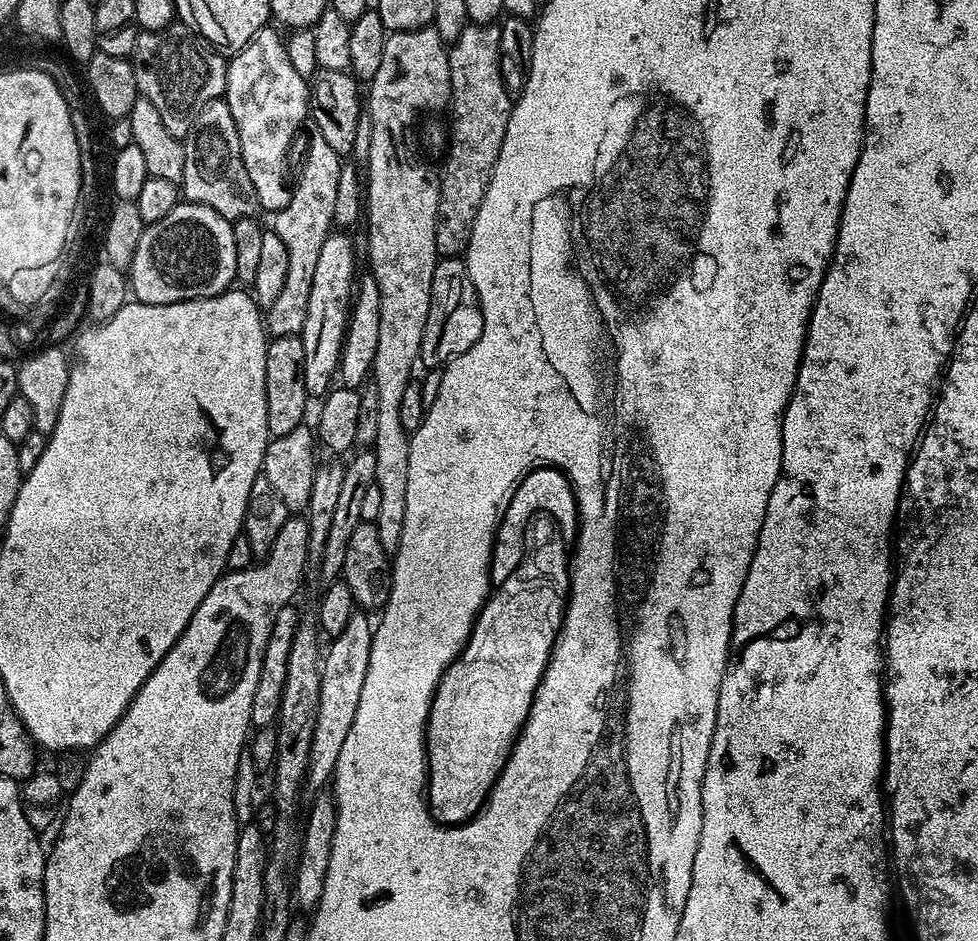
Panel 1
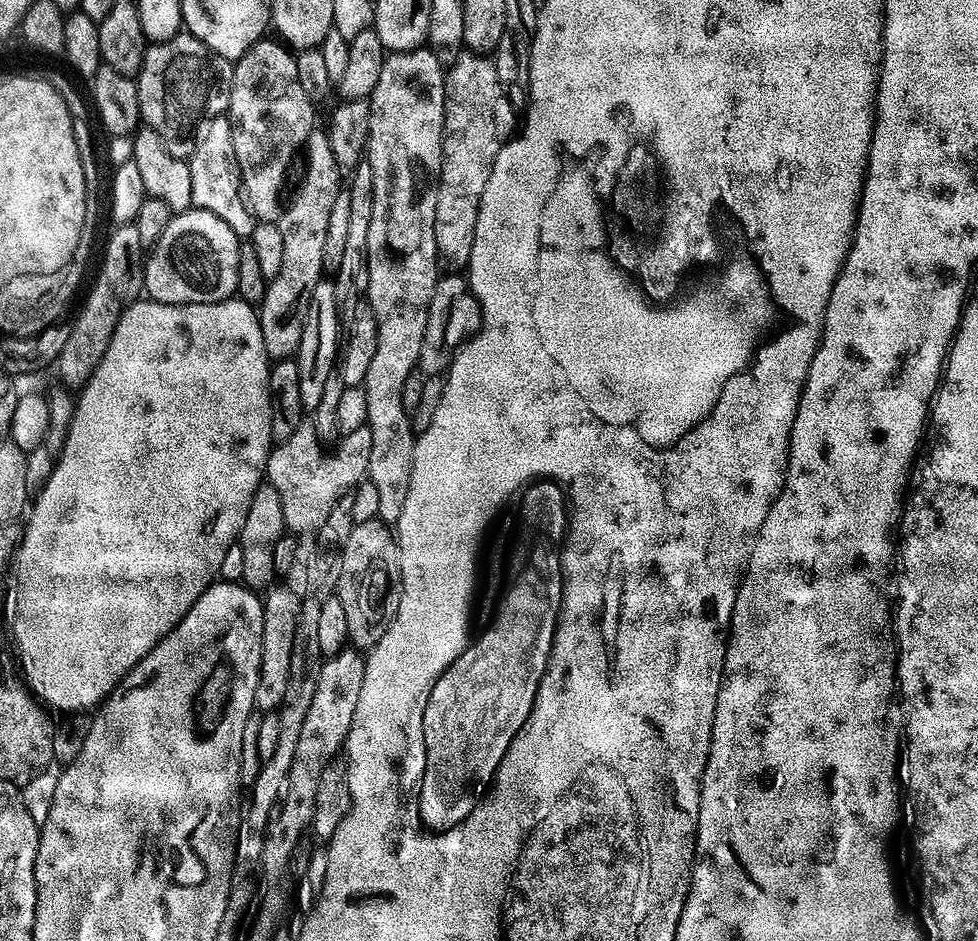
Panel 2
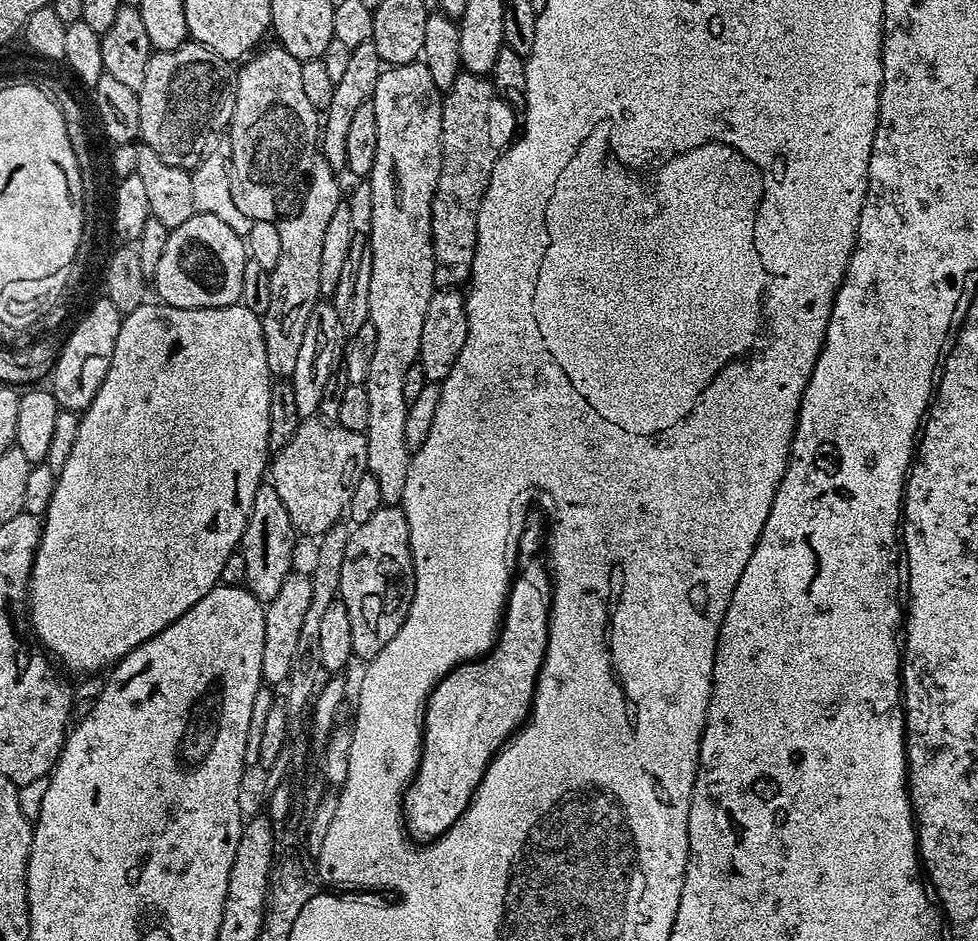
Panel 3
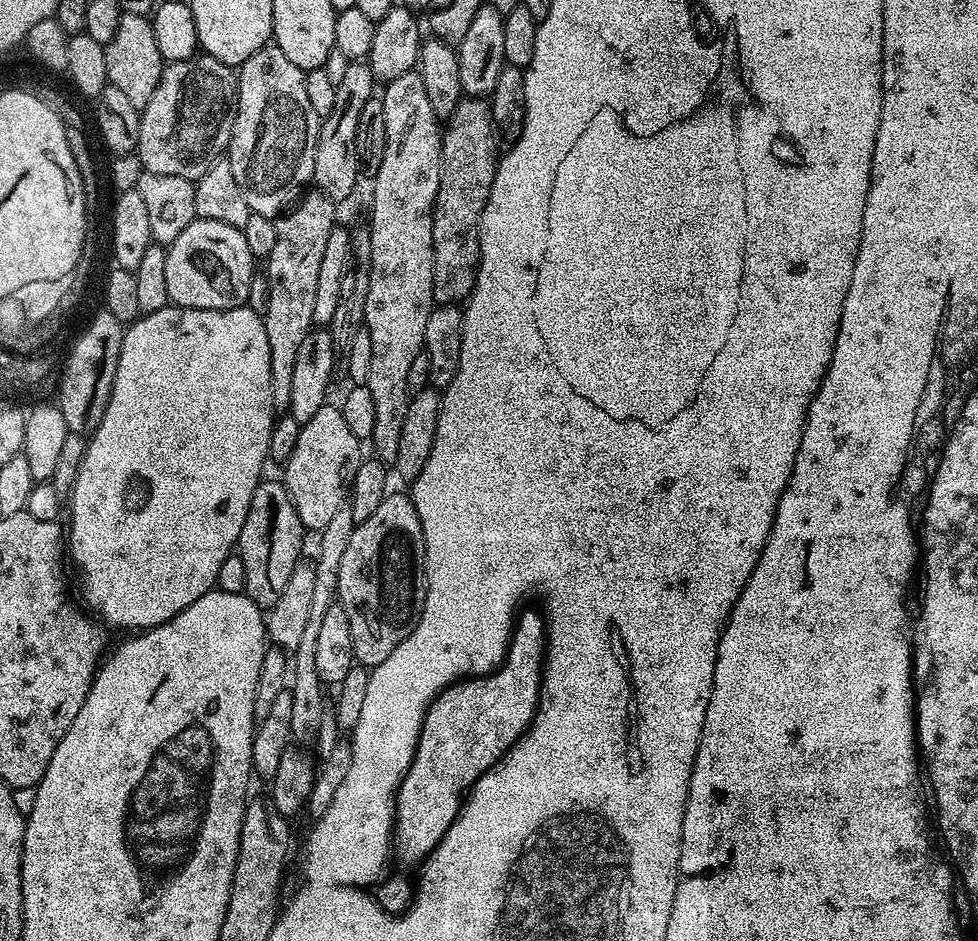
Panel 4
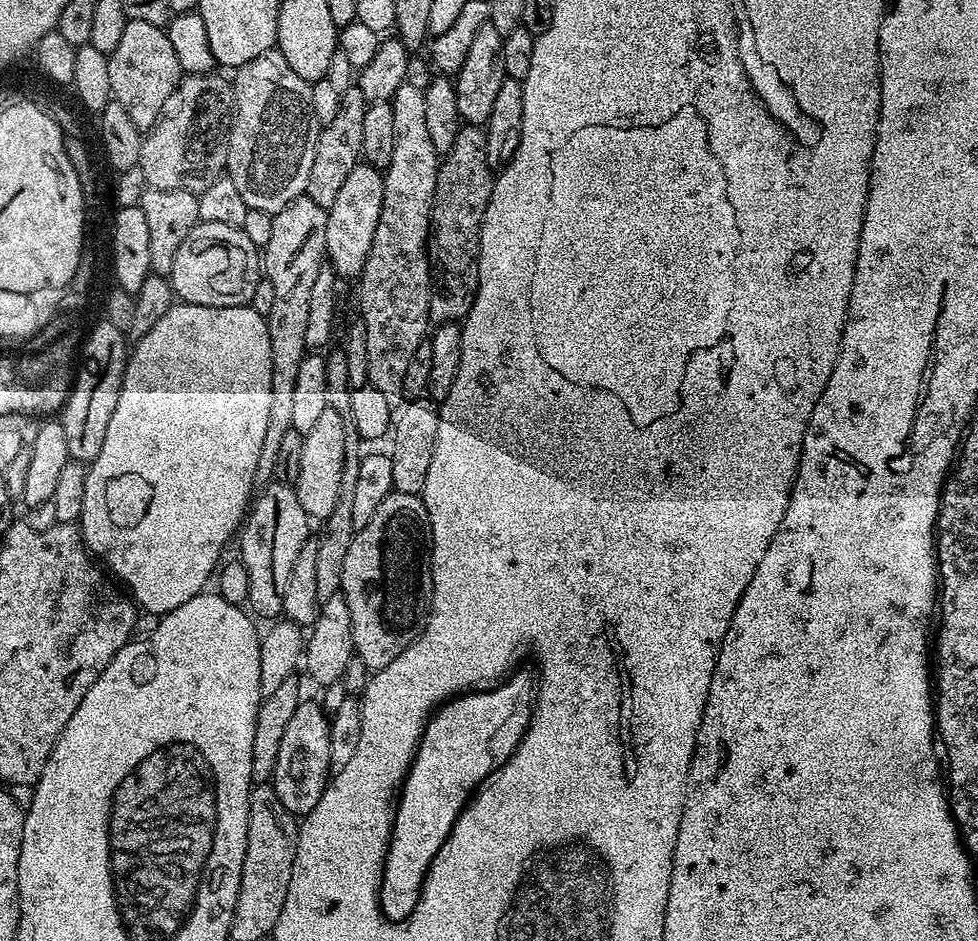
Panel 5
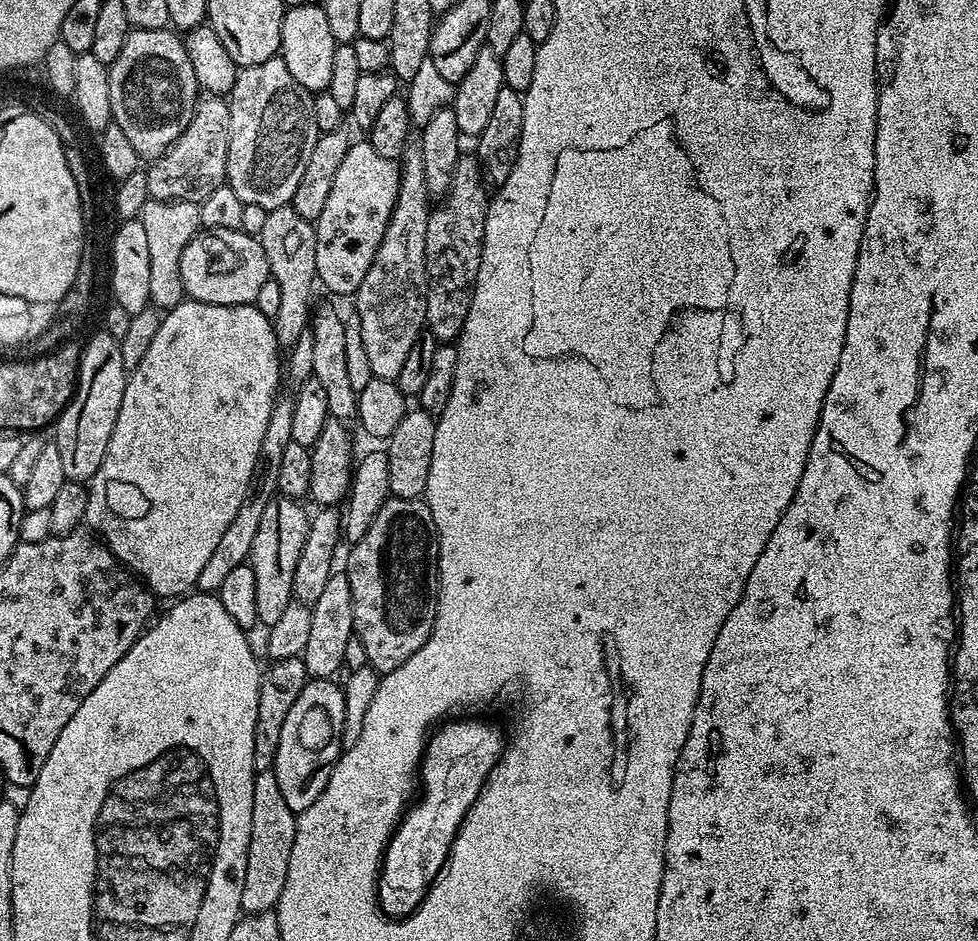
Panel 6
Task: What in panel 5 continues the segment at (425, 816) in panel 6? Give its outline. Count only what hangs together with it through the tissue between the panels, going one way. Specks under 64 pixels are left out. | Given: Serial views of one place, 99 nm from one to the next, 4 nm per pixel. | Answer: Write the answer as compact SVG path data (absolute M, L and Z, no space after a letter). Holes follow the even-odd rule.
M516 670L511 673L503 682L490 688L486 692L469 692L461 694L443 704L432 713L428 725L424 727L424 734L420 737L420 747L417 748L415 756L412 757L412 766L408 770L404 783L398 792L398 803L394 808L394 819L392 822L392 839L388 841L388 853L384 859L384 876L380 880L380 913L384 915L385 920L391 920L394 924L401 924L404 920L410 918L410 914L414 914L414 910L420 901L420 888L424 884L424 875L428 872L428 867L434 862L434 854L438 854L438 850L442 850L442 846L446 842L446 838L450 834L450 830L454 826L454 822L459 818L461 812L464 811L465 804L468 803L470 797L479 788L480 783L490 775L491 772L501 768L504 763L510 759L513 750L520 744L520 740L526 734L528 724L532 720L532 710L534 707L534 676L528 672L520 672Z

